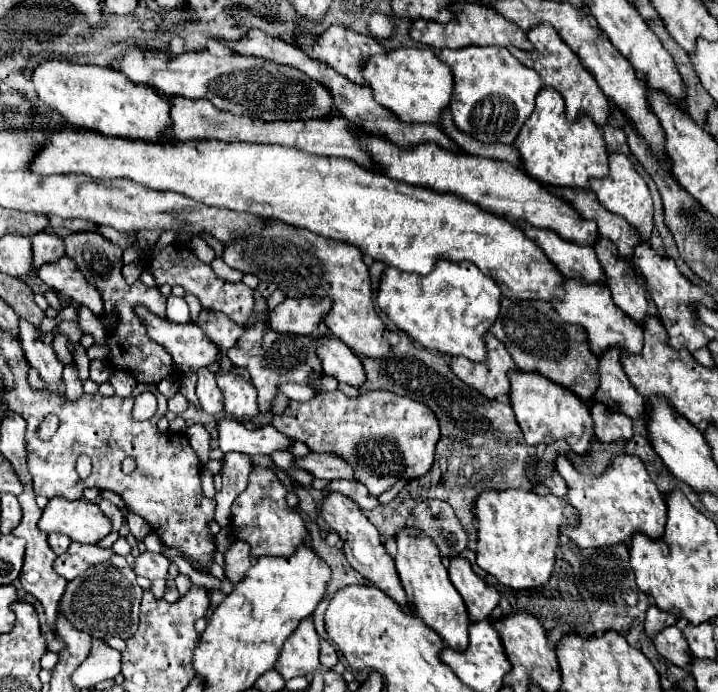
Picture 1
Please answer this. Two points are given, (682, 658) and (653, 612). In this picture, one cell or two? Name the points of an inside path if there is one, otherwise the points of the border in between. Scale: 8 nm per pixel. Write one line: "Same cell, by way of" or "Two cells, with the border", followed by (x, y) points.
Two cells, with the border (653, 640), (655, 640), (656, 635), (659, 635), (662, 631), (664, 631), (664, 629), (667, 629), (672, 625), (678, 624)

